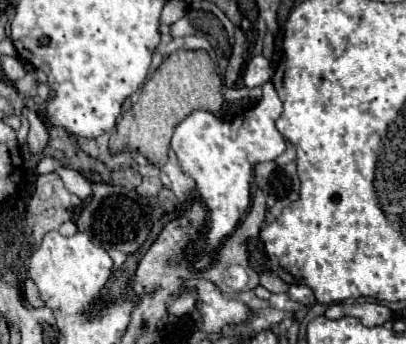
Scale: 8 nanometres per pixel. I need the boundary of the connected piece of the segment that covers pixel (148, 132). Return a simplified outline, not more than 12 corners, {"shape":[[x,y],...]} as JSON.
{"shape":[[178,49],[144,83],[110,139],[162,163],[194,109],[220,111],[208,51]]}

